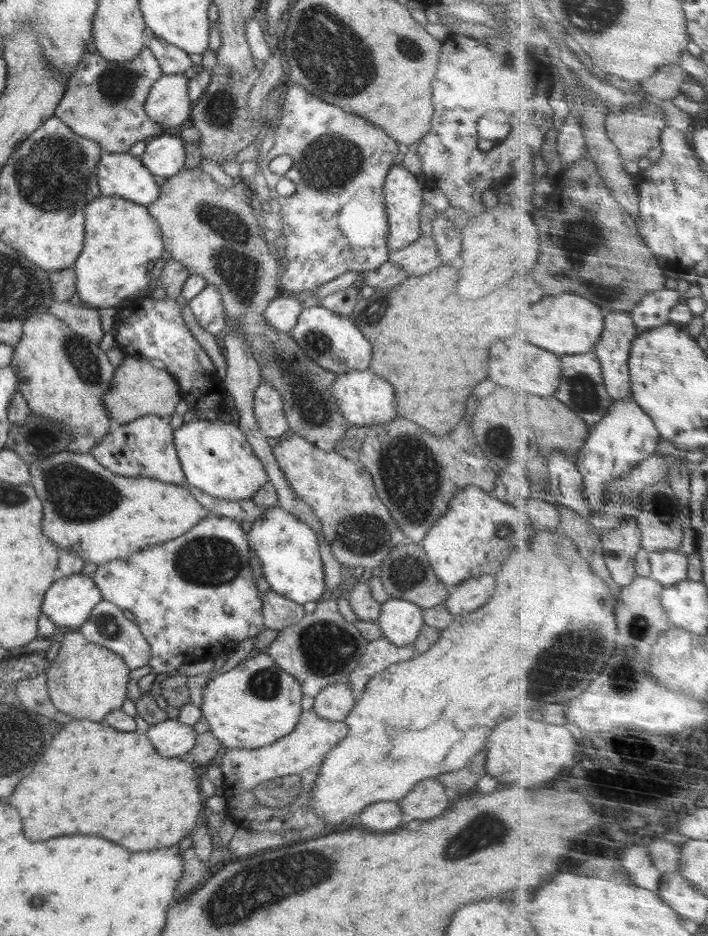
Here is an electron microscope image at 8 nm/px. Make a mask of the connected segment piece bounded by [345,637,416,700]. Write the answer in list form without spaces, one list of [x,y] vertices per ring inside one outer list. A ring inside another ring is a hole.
[[[383,637],[370,641],[356,668],[345,678],[347,685],[353,689],[355,700],[362,696],[372,677],[392,664],[414,658],[415,654],[414,644],[396,647]]]

